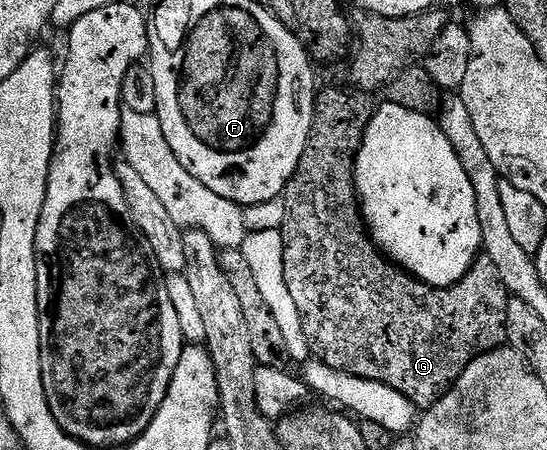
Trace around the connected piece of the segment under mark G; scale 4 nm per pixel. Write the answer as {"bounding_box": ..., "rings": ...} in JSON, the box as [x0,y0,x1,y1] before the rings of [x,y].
{"bounding_box":[281,91,509,409],"rings":[[[347,91],[318,92],[315,101],[315,116],[311,122],[311,132],[305,145],[305,153],[301,153],[301,161],[297,161],[297,169],[293,177],[287,182],[287,188],[281,196],[287,212],[281,228],[283,237],[283,272],[285,285],[289,289],[289,297],[293,297],[293,305],[297,305],[297,313],[303,322],[303,333],[307,342],[308,352],[316,360],[332,367],[335,371],[344,371],[345,374],[355,375],[357,378],[372,379],[374,382],[384,383],[399,391],[407,398],[416,409],[429,409],[442,395],[450,391],[453,384],[459,380],[461,373],[479,355],[494,353],[507,343],[507,301],[509,292],[497,273],[497,265],[486,257],[476,258],[475,264],[465,273],[460,283],[442,289],[429,289],[427,284],[420,283],[418,279],[407,274],[396,264],[388,261],[383,252],[375,246],[364,222],[355,194],[355,157],[363,143],[363,134],[369,125],[373,114],[373,107],[367,104],[368,96],[363,93]]]}

